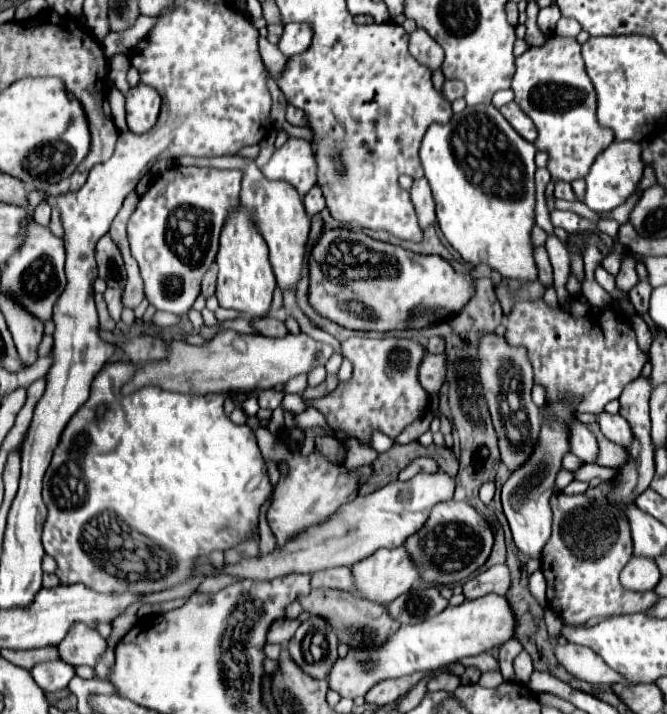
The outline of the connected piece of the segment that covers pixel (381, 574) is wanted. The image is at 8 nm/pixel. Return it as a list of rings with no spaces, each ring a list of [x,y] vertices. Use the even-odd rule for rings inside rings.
[[[406,547],[378,549],[374,555],[366,557],[364,561],[354,563],[352,573],[354,573],[354,583],[360,595],[376,603],[390,603],[402,593],[408,593],[410,587],[420,581],[420,569],[416,569],[416,565],[412,563],[412,557],[408,557]]]

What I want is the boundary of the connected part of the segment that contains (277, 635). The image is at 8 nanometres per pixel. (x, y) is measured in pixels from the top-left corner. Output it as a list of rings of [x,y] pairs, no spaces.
[[[280,617],[276,619],[270,629],[268,629],[268,643],[280,643],[280,645],[286,645],[290,641],[290,637],[296,633],[300,621],[298,619],[286,619],[286,617]]]

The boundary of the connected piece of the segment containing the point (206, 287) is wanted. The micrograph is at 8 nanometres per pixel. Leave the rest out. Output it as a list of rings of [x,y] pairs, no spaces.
[[[216,263],[208,269],[208,273],[204,275],[204,281],[202,281],[202,295],[208,299],[208,297],[212,297],[214,295],[214,291],[216,291],[216,273],[218,273],[218,267],[216,267]]]

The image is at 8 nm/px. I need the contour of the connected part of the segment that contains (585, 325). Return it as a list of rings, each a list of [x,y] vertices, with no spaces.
[[[570,297],[568,301],[558,303],[558,307],[550,307],[544,299],[514,303],[508,315],[506,341],[508,345],[526,349],[528,361],[534,369],[534,385],[542,385],[546,389],[546,401],[584,397],[578,403],[572,401],[572,409],[576,415],[604,411],[604,405],[612,399],[618,399],[624,387],[640,375],[644,363],[648,361],[648,355],[638,347],[630,317],[624,315],[618,307],[598,307],[584,297]]]

